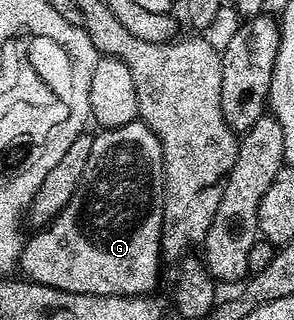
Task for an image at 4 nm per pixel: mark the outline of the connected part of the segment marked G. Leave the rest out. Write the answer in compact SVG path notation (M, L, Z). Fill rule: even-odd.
M135 121L128 125L102 129L94 135L92 153L88 153L88 165L82 170L82 180L78 182L76 193L68 205L47 226L35 230L34 236L25 240L22 255L17 266L21 274L31 283L42 283L46 287L59 287L65 291L88 293L89 295L148 295L158 283L158 263L162 259L162 150L158 138L148 129L148 125Z

